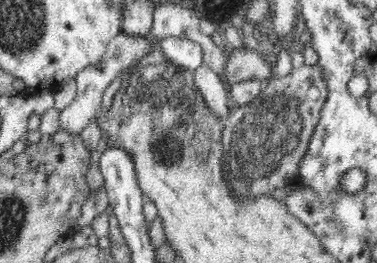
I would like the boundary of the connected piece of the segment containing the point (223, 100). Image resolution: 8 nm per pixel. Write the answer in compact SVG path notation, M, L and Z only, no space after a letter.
M202 63L193 72L193 84L200 90L204 104L207 105L216 116L225 119L230 111L228 108L228 94L226 86L222 84L220 76L214 70Z

